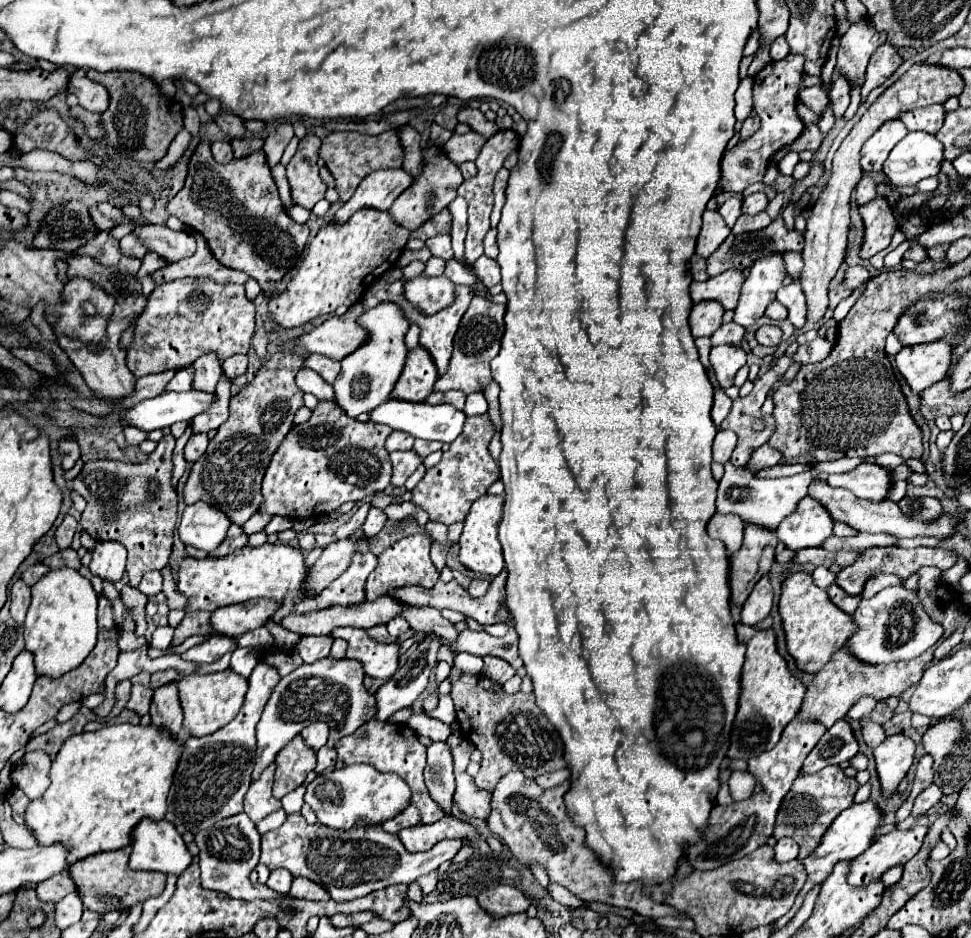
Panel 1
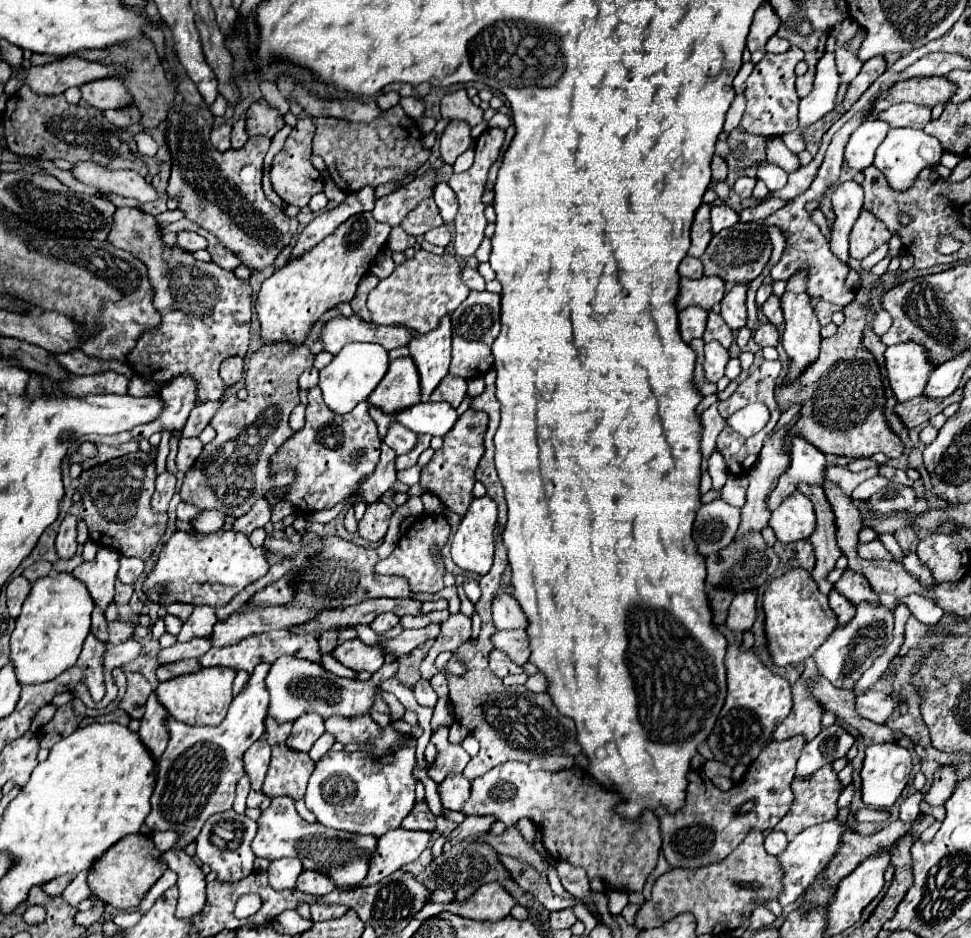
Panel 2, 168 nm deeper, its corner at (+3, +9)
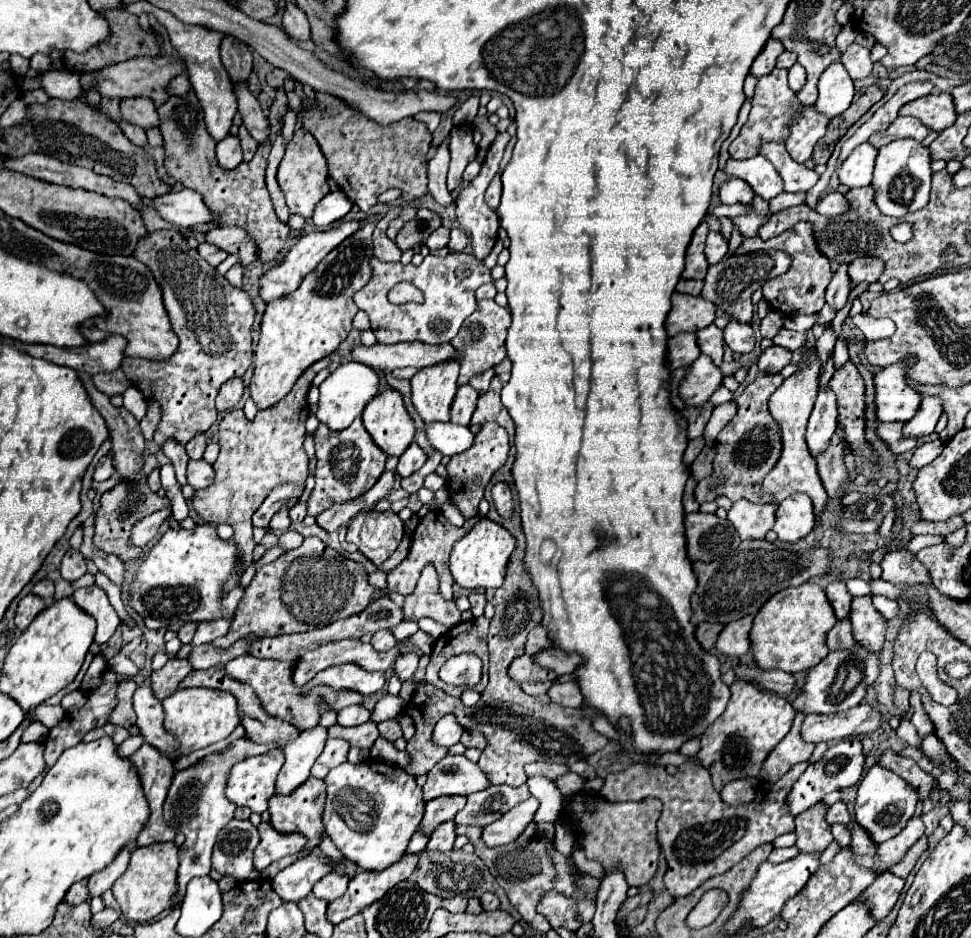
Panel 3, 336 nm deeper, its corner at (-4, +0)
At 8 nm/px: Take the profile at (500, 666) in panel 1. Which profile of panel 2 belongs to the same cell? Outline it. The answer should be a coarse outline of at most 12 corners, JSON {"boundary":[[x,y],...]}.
{"boundary":[[491,651],[489,667],[495,675],[523,673],[503,651]]}

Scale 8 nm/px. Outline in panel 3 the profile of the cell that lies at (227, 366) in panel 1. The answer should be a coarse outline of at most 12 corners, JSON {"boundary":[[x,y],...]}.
{"boundary":[[230,378],[216,398],[220,412],[232,410],[244,394],[244,380]]}

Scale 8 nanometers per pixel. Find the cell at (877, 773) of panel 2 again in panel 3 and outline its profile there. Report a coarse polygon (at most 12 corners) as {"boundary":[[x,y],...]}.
{"boundary":[[874,764],[856,794],[856,820],[874,842],[904,828],[918,790]]}

